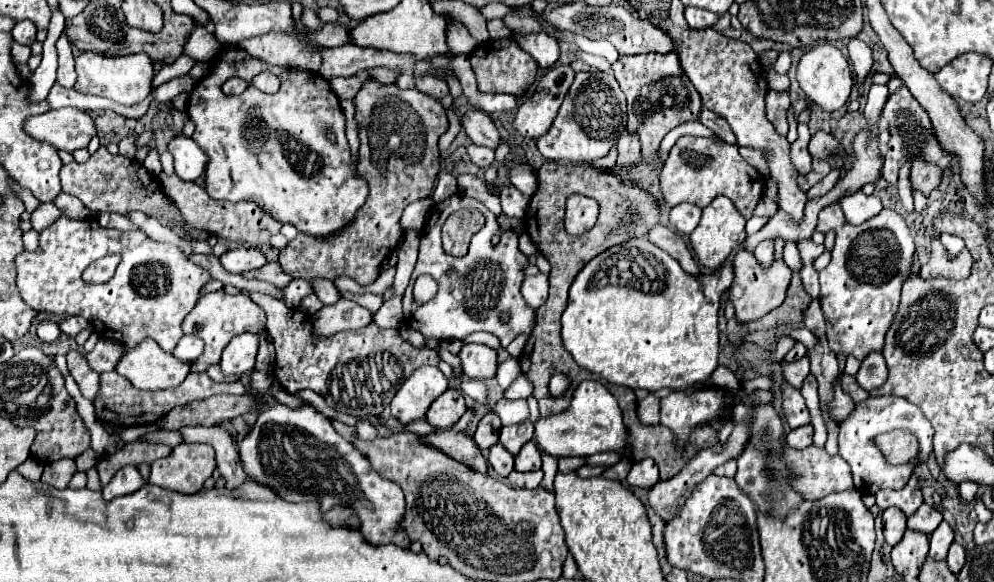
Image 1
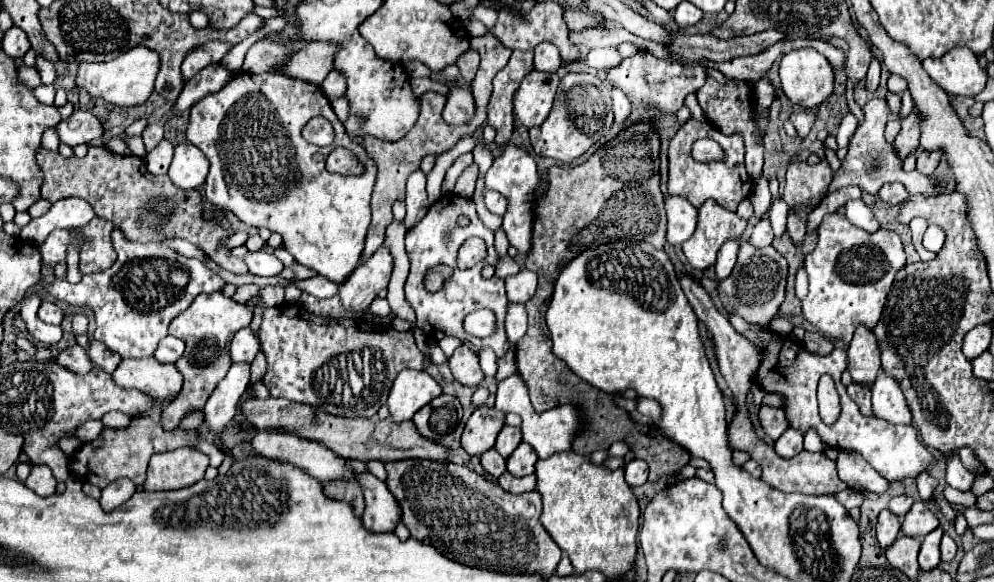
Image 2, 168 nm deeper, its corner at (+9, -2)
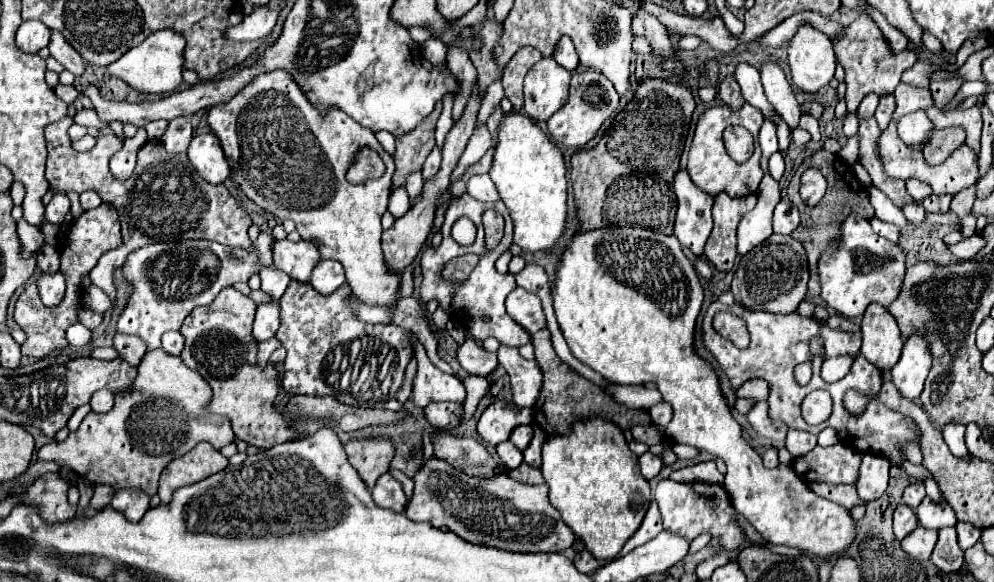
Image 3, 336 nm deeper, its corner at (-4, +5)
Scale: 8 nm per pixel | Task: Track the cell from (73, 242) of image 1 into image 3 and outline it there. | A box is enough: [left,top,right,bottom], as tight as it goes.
[117,240,265,350]

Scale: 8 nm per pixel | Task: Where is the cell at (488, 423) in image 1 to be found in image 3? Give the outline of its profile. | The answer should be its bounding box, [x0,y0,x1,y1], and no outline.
[477,400,533,446]

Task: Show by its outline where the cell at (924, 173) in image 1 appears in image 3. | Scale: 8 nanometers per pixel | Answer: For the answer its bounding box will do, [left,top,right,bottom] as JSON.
[923,126,965,166]

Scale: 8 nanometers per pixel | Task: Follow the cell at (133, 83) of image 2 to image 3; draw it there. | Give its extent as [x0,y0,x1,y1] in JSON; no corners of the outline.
[107,30,185,94]

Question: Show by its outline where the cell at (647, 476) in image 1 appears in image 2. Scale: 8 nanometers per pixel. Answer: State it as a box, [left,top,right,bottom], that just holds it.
[626,459,648,487]

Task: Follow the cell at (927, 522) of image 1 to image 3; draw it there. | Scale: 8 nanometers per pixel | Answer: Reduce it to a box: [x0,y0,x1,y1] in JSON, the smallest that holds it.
[917,496,957,530]

